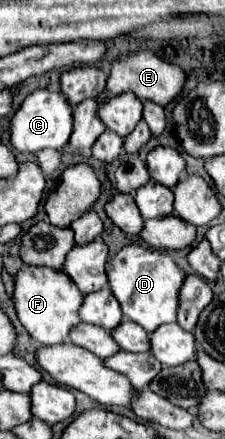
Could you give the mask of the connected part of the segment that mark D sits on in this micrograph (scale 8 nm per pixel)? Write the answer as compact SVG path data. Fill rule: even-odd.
M139 244L123 246L117 256L107 266L109 286L119 300L123 314L141 324L149 334L155 332L161 324L177 320L179 308L179 290L185 282L185 272L177 266L177 262L159 250L145 248Z

